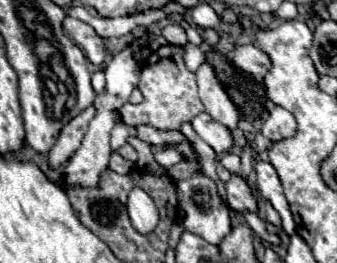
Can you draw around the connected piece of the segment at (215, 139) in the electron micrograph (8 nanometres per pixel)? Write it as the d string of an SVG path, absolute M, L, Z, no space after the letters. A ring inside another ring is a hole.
M199 113L193 121L191 121L193 129L197 131L197 135L209 143L213 147L213 151L217 155L223 155L225 151L231 151L233 145L235 145L235 139L233 139L233 133L229 131L229 127L217 123L217 121L211 121L211 117L207 113Z

